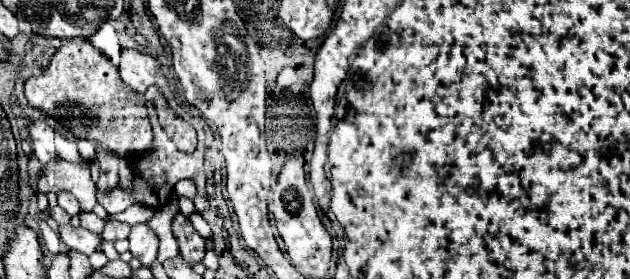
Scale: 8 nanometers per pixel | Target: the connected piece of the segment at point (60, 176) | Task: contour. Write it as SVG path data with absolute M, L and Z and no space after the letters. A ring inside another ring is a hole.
M70 162L48 164L38 180L36 194L58 194L70 192L80 204L80 210L90 212L96 206L96 184L92 182L91 172L86 168L74 166Z

